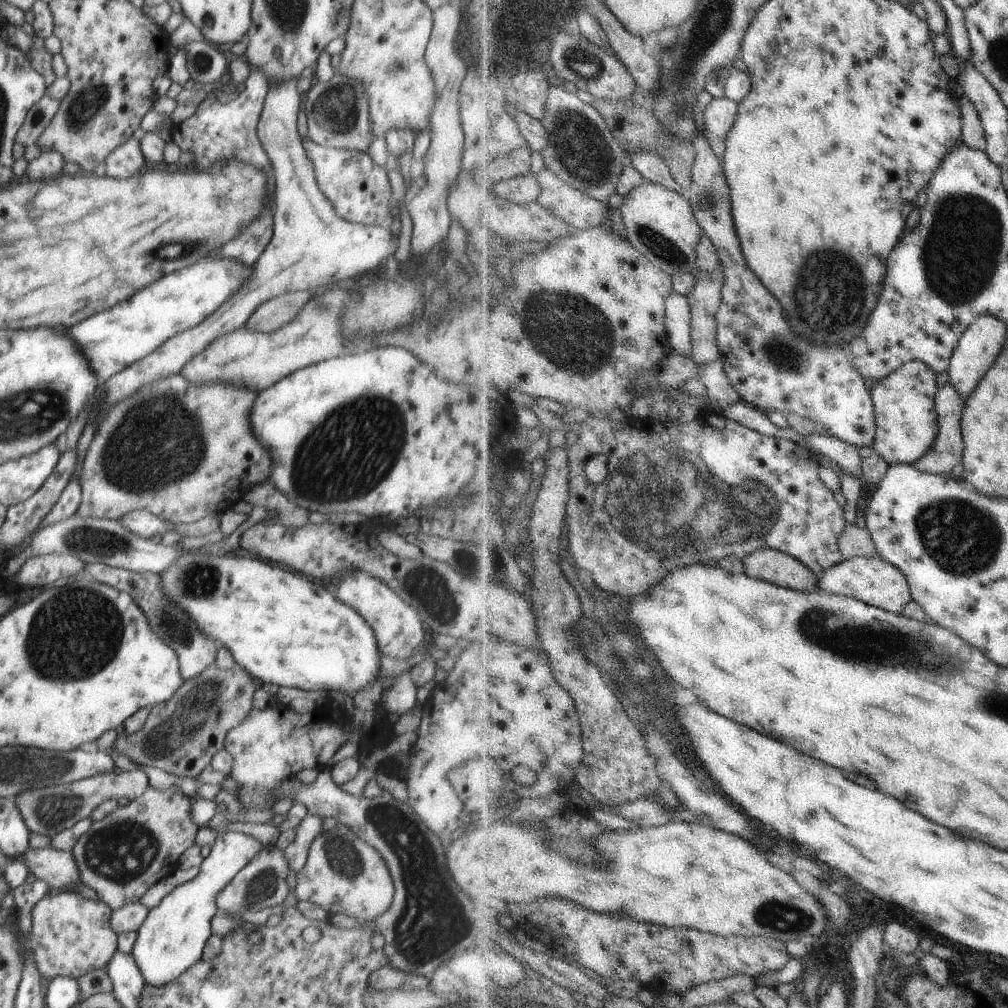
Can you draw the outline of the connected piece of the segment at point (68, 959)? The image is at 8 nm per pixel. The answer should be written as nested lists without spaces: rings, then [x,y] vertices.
[[[74,891],[60,892],[60,894],[52,894],[40,900],[32,910],[32,930],[30,936],[24,938],[19,932],[18,916],[10,917],[13,920],[11,924],[16,927],[15,948],[22,962],[26,952],[32,952],[34,964],[36,965],[39,976],[50,983],[57,977],[72,977],[76,980],[79,977],[89,974],[93,970],[104,968],[117,952],[117,933],[110,927],[112,910],[102,900],[88,900],[84,896]]]

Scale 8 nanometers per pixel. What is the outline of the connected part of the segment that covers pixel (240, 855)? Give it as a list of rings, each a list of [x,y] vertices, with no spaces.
[[[226,832],[218,834],[216,844],[212,846],[212,852],[199,867],[199,874],[193,880],[174,888],[156,908],[149,910],[148,917],[144,920],[138,932],[138,939],[134,944],[132,956],[138,966],[144,981],[152,987],[164,987],[176,981],[188,968],[202,959],[202,953],[206,940],[211,936],[212,918],[218,914],[215,902],[216,896],[238,875],[238,872],[247,866],[251,859],[264,846],[244,832]]]

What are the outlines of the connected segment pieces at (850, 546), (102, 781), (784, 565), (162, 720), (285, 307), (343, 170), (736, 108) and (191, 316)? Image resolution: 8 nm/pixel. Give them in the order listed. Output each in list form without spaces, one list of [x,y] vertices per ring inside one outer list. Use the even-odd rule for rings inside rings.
[[[850,524],[847,527],[839,539],[839,546],[845,560],[855,557],[883,558],[874,543],[870,530],[860,526],[860,524]]]
[[[116,769],[111,773],[101,773],[74,783],[28,789],[19,793],[14,800],[32,835],[46,835],[54,839],[54,836],[62,830],[67,830],[90,817],[103,801],[111,799],[118,801],[120,798],[132,801],[142,796],[151,783],[150,775],[146,775],[144,769],[126,770],[126,772]]]
[[[779,549],[758,550],[744,562],[751,578],[808,594],[819,588],[819,576],[806,563]]]
[[[213,663],[191,682],[183,683],[170,698],[170,702],[158,703],[158,710],[155,705],[150,708],[142,729],[134,735],[118,736],[116,751],[130,756],[132,762],[150,769],[157,767],[177,777],[197,779],[212,761],[214,754],[225,749],[228,732],[239,726],[253,710],[254,693],[259,687],[260,684],[244,668],[221,671]],[[174,728],[178,728],[176,752],[172,750]]]
[[[310,291],[287,294],[272,298],[261,305],[245,325],[250,331],[270,333],[291,322],[298,312],[310,301]]]
[[[302,138],[303,148],[312,162],[319,190],[328,198],[335,214],[348,223],[385,226],[395,203],[386,169],[379,168],[367,153],[337,147],[324,147]]]
[[[725,96],[714,98],[705,110],[707,140],[722,161],[727,158],[727,143],[735,130],[741,109],[741,102]]]
[[[204,258],[162,276],[114,308],[78,322],[74,328],[68,328],[67,334],[84,356],[97,382],[105,384],[132,363],[154,353],[170,338],[213,314],[249,278],[252,269],[231,259]]]

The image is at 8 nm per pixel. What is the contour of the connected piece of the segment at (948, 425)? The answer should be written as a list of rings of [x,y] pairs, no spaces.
[[[947,383],[935,398],[939,430],[935,445],[915,466],[923,472],[949,476],[952,468],[962,459],[962,408],[965,400]]]

